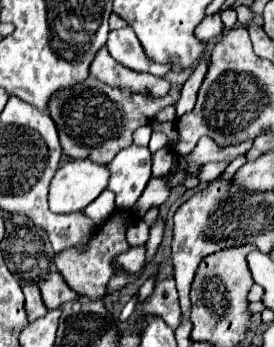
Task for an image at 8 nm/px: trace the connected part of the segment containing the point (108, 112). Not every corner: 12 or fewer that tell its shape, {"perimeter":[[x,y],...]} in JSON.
{"perimeter":[[88,76],[48,100],[68,158],[112,162],[176,104]]}

